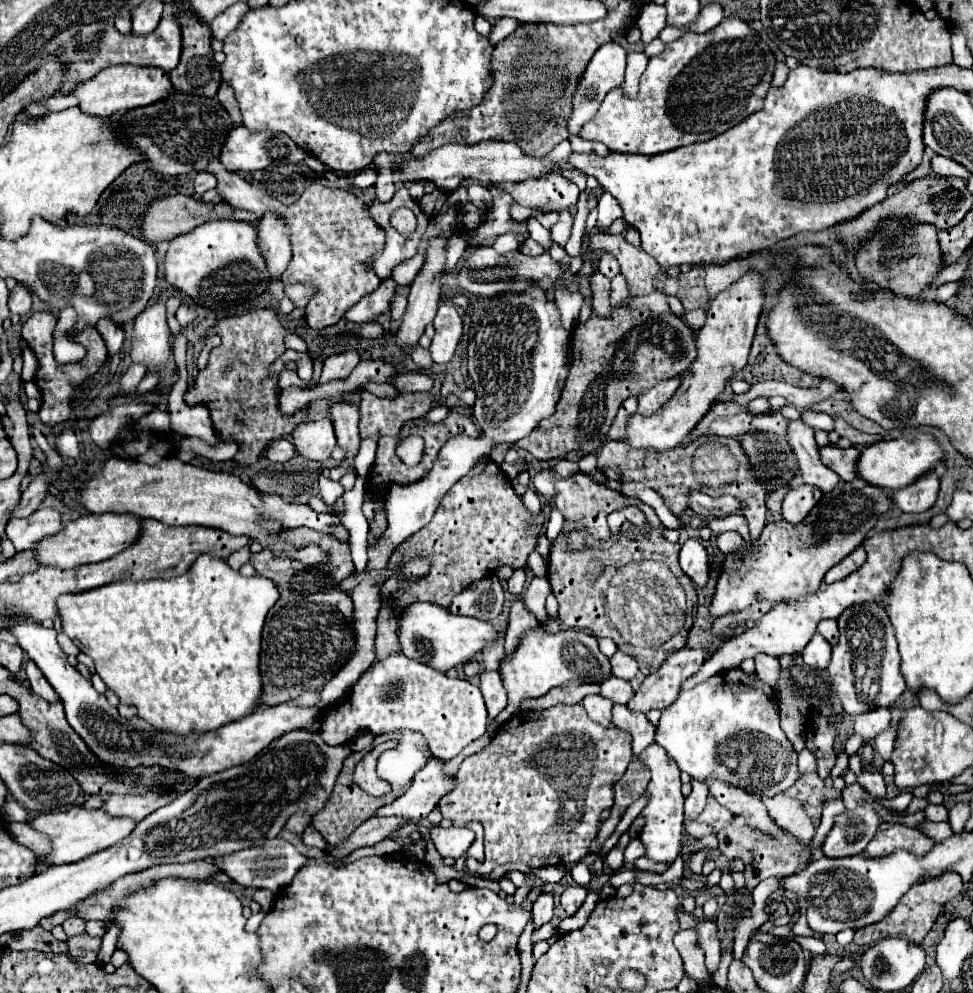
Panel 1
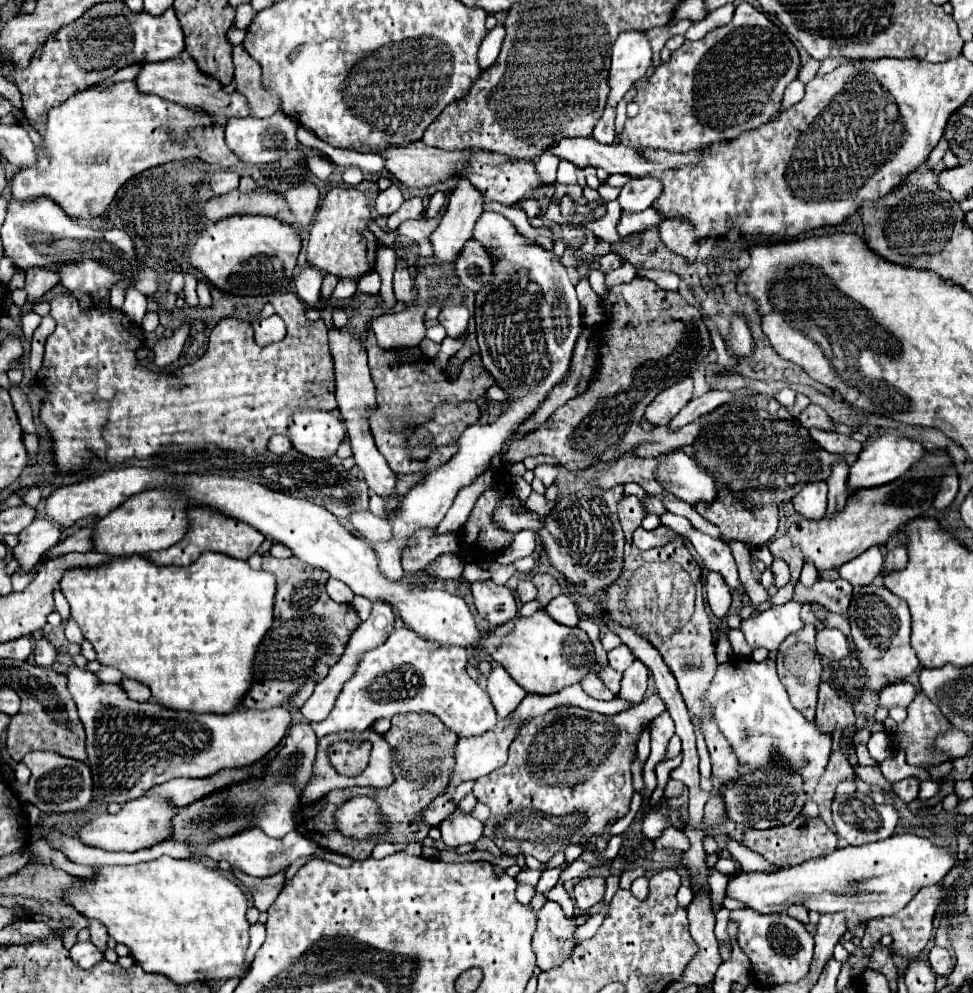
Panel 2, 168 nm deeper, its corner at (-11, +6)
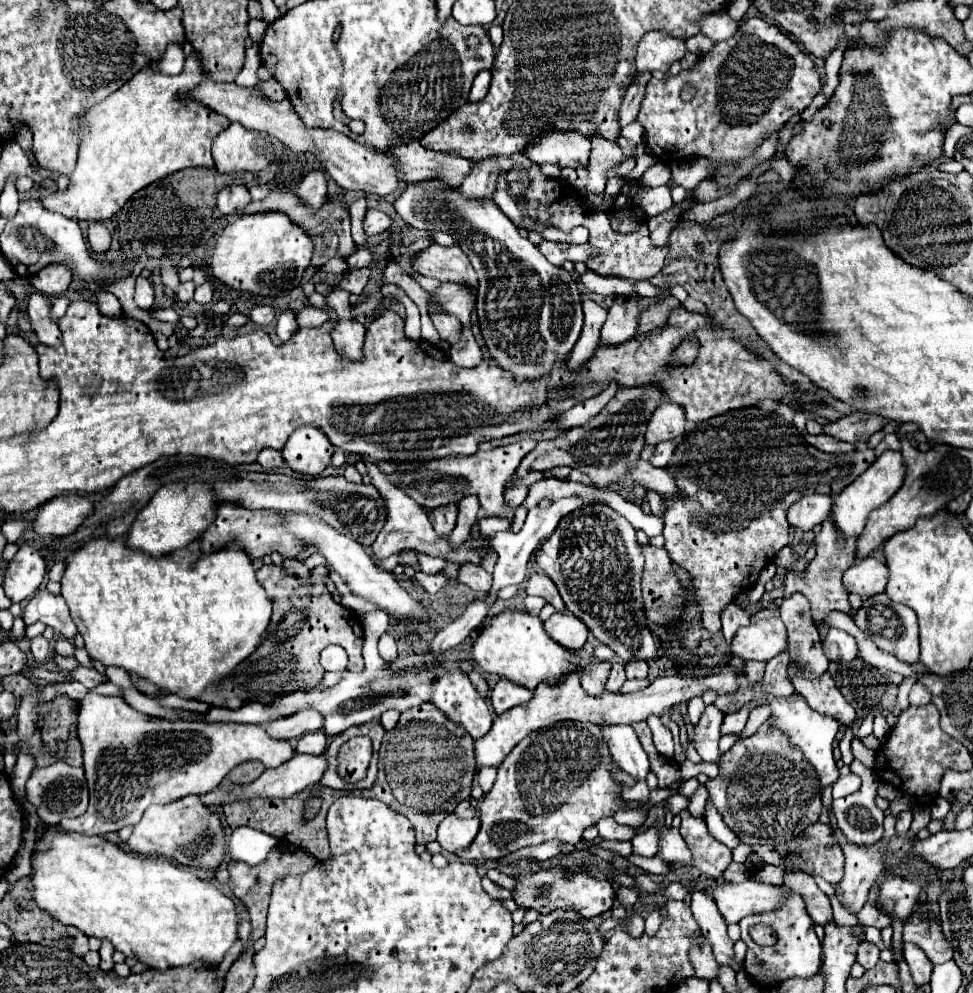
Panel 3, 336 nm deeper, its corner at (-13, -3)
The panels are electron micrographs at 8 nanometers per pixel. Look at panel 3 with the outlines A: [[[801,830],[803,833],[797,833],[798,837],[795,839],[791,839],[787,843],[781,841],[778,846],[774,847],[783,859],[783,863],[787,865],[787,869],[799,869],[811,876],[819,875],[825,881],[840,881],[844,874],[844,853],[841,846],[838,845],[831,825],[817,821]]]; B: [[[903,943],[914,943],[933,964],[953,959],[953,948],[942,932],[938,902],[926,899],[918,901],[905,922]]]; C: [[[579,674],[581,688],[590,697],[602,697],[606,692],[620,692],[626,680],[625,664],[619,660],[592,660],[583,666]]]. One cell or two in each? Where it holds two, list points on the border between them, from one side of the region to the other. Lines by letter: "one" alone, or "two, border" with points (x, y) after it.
A: one
B: one
C: two, border (612, 662), (604, 685), (606, 691)

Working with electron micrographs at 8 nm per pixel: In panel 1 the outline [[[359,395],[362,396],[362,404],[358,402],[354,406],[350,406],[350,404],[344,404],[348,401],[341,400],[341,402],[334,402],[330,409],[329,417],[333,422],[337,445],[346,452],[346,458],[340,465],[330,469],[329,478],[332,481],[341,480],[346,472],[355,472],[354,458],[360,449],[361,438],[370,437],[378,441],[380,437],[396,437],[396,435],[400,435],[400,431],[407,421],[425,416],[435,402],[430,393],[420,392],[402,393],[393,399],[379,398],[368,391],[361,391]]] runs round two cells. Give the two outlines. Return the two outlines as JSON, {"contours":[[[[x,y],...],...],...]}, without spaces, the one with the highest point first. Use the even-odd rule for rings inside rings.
{"contours":[[[[361,391],[359,433],[361,438],[396,437],[404,424],[411,419],[425,416],[434,405],[430,393],[402,393],[393,399],[379,398],[371,392]]],[[[346,400],[334,402],[331,406],[329,417],[331,417],[337,445],[346,452],[346,458],[337,468],[330,469],[329,478],[339,481],[346,472],[355,472],[354,458],[360,449],[361,437],[359,433],[360,411],[358,404],[350,406]]]]}

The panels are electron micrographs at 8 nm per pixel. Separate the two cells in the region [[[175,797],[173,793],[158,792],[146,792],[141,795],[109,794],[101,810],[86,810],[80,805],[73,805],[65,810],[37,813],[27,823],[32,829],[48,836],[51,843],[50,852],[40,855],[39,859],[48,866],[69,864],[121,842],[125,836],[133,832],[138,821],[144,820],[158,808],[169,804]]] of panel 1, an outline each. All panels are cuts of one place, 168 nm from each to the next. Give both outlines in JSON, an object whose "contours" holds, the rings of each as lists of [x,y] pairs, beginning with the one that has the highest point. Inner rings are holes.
{"contours":[[[[146,792],[141,795],[109,794],[101,811],[113,818],[129,818],[134,823],[144,820],[158,808],[169,804],[176,795],[173,793]]],[[[81,806],[69,807],[65,810],[37,813],[34,818],[27,822],[32,829],[45,834],[51,843],[48,854],[42,854],[39,859],[46,862],[48,866],[69,864],[78,862],[86,856],[92,855],[121,842],[125,836],[133,832],[136,823],[129,818],[113,818],[107,816],[104,811],[96,809],[84,809]]]]}

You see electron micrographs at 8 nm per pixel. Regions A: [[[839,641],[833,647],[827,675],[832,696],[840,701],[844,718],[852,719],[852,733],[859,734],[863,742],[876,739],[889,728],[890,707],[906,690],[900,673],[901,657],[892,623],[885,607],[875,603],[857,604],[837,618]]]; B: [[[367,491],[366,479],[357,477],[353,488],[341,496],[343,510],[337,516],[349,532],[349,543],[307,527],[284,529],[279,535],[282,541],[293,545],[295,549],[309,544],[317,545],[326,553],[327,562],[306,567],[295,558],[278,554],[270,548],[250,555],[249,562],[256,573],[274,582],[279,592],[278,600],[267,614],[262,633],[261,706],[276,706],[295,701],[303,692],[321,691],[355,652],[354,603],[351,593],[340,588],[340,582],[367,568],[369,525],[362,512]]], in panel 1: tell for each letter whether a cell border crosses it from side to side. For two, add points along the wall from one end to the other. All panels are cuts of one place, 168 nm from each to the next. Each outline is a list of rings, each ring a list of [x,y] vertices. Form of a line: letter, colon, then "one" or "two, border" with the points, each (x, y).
A: two, border (889, 709), (887, 707), (876, 707), (871, 711), (866, 711), (851, 718)
B: two, border (349, 543), (348, 547), (355, 573)

